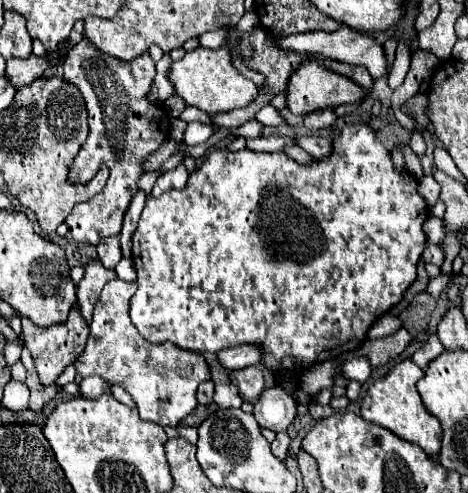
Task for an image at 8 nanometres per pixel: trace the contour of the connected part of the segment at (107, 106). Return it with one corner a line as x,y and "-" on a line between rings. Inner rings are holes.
82,39
70,49
64,59
64,77
74,83
88,103
88,141
80,147
74,163
68,171
68,181
86,185
100,169
102,163
110,167
110,179
106,187
86,203
80,203
66,217
70,237
80,243
92,243
118,235
122,229
122,217
128,209
132,193
138,191
136,181
142,175
142,161
158,149
168,137
166,111
160,105
148,101
148,91
156,75
154,61
148,53
142,53
130,61
120,61
102,53
90,39

